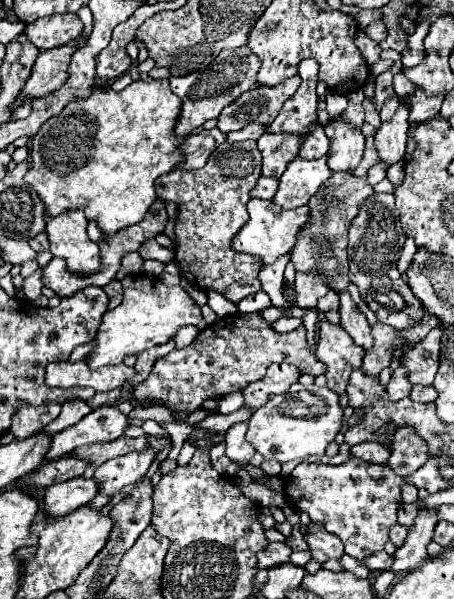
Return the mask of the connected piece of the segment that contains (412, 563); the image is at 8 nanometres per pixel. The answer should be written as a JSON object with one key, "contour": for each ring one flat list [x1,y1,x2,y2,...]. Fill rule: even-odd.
{"contour":[[422,507,418,511,418,517,414,519,412,527,408,529,408,537,404,545,400,545,394,553,394,563,392,569,396,575,402,575,410,569,416,569,420,563,428,559,426,545,432,541,432,531,438,523,436,509,432,507]]}

